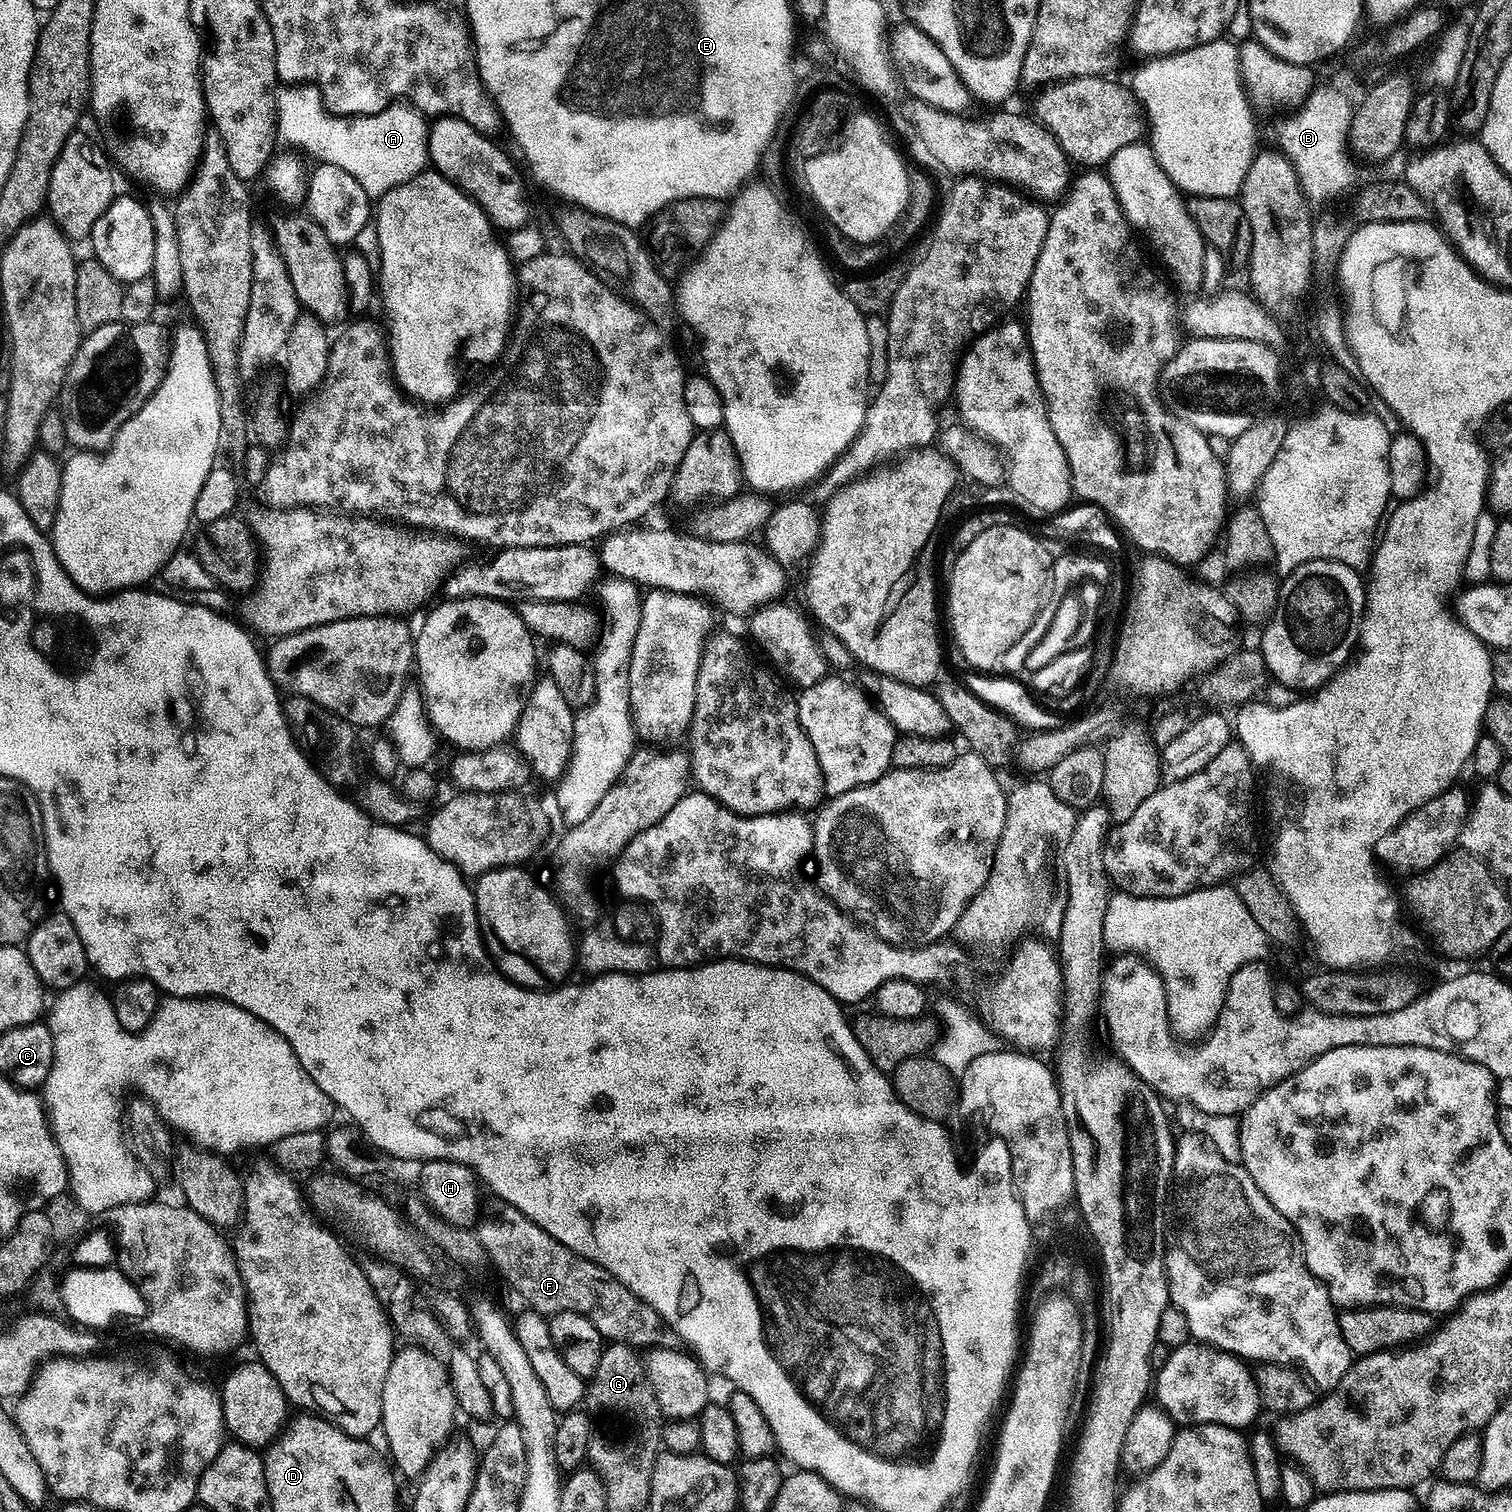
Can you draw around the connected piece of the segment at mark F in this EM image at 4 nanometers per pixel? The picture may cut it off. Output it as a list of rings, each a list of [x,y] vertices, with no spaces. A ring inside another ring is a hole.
[[[503,1202],[497,1203],[497,1205],[489,1220],[481,1219],[475,1225],[476,1237],[482,1242],[491,1267],[496,1267],[508,1279],[509,1286],[534,1311],[545,1312],[545,1317],[548,1318],[555,1316],[557,1312],[573,1312],[588,1316],[590,1322],[594,1322],[598,1334],[604,1337],[605,1341],[616,1346],[631,1346],[637,1350],[647,1350],[665,1343],[664,1319],[649,1304],[642,1302],[628,1287],[615,1280],[602,1266],[590,1262],[585,1256],[574,1255],[569,1248],[562,1246],[550,1234],[546,1234],[546,1230],[542,1230],[542,1226],[530,1222],[530,1218],[526,1218],[526,1214],[514,1210],[514,1206]]]

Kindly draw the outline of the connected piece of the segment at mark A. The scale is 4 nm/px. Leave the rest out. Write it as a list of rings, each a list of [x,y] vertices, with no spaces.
[[[311,85],[280,86],[276,90],[276,131],[279,139],[286,140],[290,143],[287,145],[295,146],[301,153],[309,152],[314,158],[313,161],[342,166],[346,174],[358,178],[358,186],[362,186],[362,190],[366,190],[370,198],[379,198],[394,186],[414,178],[429,167],[429,127],[429,121],[424,113],[417,112],[404,102],[393,103],[382,111],[375,112],[373,116],[334,116],[324,107],[320,92]]]

